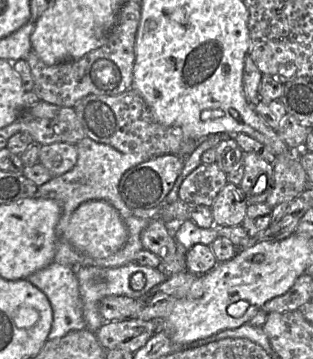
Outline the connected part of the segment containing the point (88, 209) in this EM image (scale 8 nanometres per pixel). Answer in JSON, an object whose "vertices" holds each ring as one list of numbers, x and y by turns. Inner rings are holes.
{"vertices":[[89,200,82,203,65,227,65,238,74,247,97,258,114,255,123,247,127,237,128,231,119,212,104,200]]}

